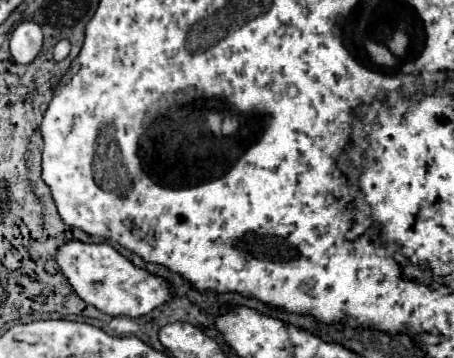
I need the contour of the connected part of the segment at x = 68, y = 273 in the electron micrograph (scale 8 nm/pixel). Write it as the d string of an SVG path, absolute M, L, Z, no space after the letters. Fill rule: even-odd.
M66 240L58 246L56 252L58 268L72 284L74 292L88 304L96 306L100 312L110 316L130 316L138 318L154 310L154 306L162 306L172 300L172 286L166 278L158 274L150 274L144 268L134 266L126 256L114 250L110 244L88 244L80 240Z

